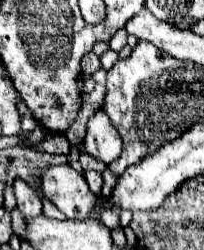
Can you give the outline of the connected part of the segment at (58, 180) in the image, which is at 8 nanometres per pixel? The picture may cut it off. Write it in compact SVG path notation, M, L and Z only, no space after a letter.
M71 165L45 169L41 173L41 191L67 215L67 219L87 219L101 197L89 189L85 177Z

